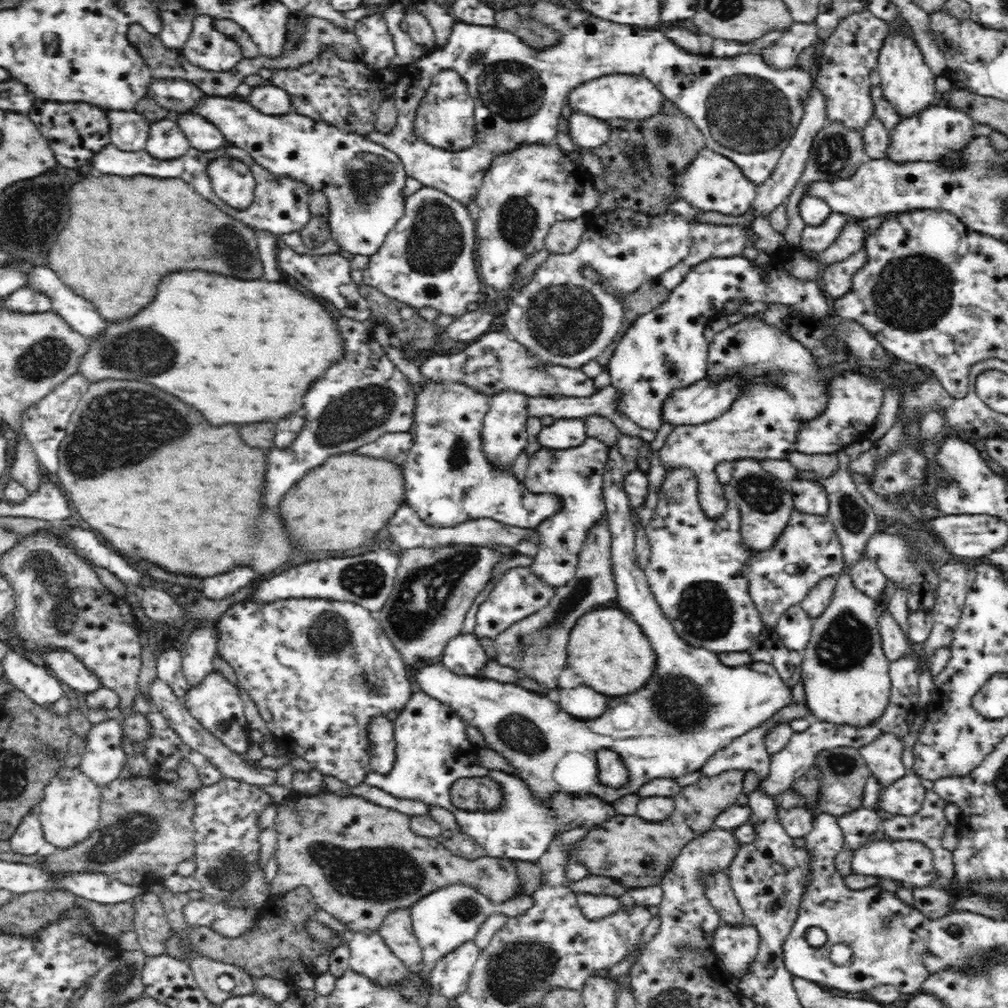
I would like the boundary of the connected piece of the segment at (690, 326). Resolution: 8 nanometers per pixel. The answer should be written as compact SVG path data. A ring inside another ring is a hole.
M715 257L700 262L697 266L688 269L684 280L670 291L669 298L648 314L639 316L622 336L615 346L610 364L606 367L610 374L610 385L616 387L616 411L620 415L630 418L640 428L658 431L663 422L664 401L673 390L692 386L695 382L706 377L707 354L709 343L704 339L704 325L714 319L724 309L726 303L740 299L748 299L750 303L760 301L767 304L780 304L788 309L794 309L806 317L822 319L832 312L829 306L829 296L823 291L819 281L800 281L785 274L782 266L776 266L772 259L767 265L756 266L754 262L724 262Z

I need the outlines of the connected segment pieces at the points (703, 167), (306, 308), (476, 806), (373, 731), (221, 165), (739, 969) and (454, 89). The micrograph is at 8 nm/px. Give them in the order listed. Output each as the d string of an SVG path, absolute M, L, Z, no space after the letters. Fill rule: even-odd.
M704 146L696 158L688 166L684 166L680 172L672 174L674 193L699 212L720 212L730 216L742 216L748 212L751 204L755 201L757 186L748 180L742 169L727 155L718 154Z
M202 270L174 272L174 274L168 274L160 280L156 298L144 310L140 310L140 314L136 314L132 318L128 316L128 318L122 318L121 320L108 321L104 332L100 332L98 336L88 338L88 350L84 352L84 356L80 356L78 374L84 376L89 383L114 379L152 384L152 386L180 398L184 404L196 408L214 426L228 424L228 422L232 422L232 424L264 422L264 420L282 418L282 416L288 416L288 414L300 410L302 396L306 394L312 380L320 378L320 374L324 374L324 370L342 356L342 352L344 352L342 338L338 336L338 330L336 330L334 322L331 313L320 302L316 302L316 300L312 300L312 298L300 294L298 290L294 290L286 284L280 284L280 282L260 282L260 280L244 282L244 280L238 280L238 278L226 278L222 274L210 274L210 272L202 272Z
M464 778L457 781L449 791L451 801L462 810L483 811L489 815L500 806L501 787L490 778Z
M379 715L372 718L368 726L367 738L371 770L388 774L395 759L395 739L393 738L392 716Z
M218 156L206 166L213 191L236 210L246 210L254 200L256 179L249 166L230 156Z
M748 920L732 925L722 922L714 930L712 948L722 968L736 980L756 958L759 940L757 928Z
M441 70L432 79L432 84L416 111L414 131L418 138L432 146L449 151L464 151L479 143L474 111L475 103L464 79L454 70Z

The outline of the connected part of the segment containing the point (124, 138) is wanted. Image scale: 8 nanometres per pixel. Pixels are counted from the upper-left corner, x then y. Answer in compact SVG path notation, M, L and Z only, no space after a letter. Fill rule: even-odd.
M107 111L111 142L122 150L142 150L149 135L149 126L140 113Z

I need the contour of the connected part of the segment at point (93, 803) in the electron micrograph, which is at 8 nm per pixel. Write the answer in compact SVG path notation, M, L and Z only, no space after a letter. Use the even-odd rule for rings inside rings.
M80 766L60 770L45 787L44 795L37 807L48 843L66 849L88 838L92 830L96 830L98 826L102 800L103 788L84 774Z

